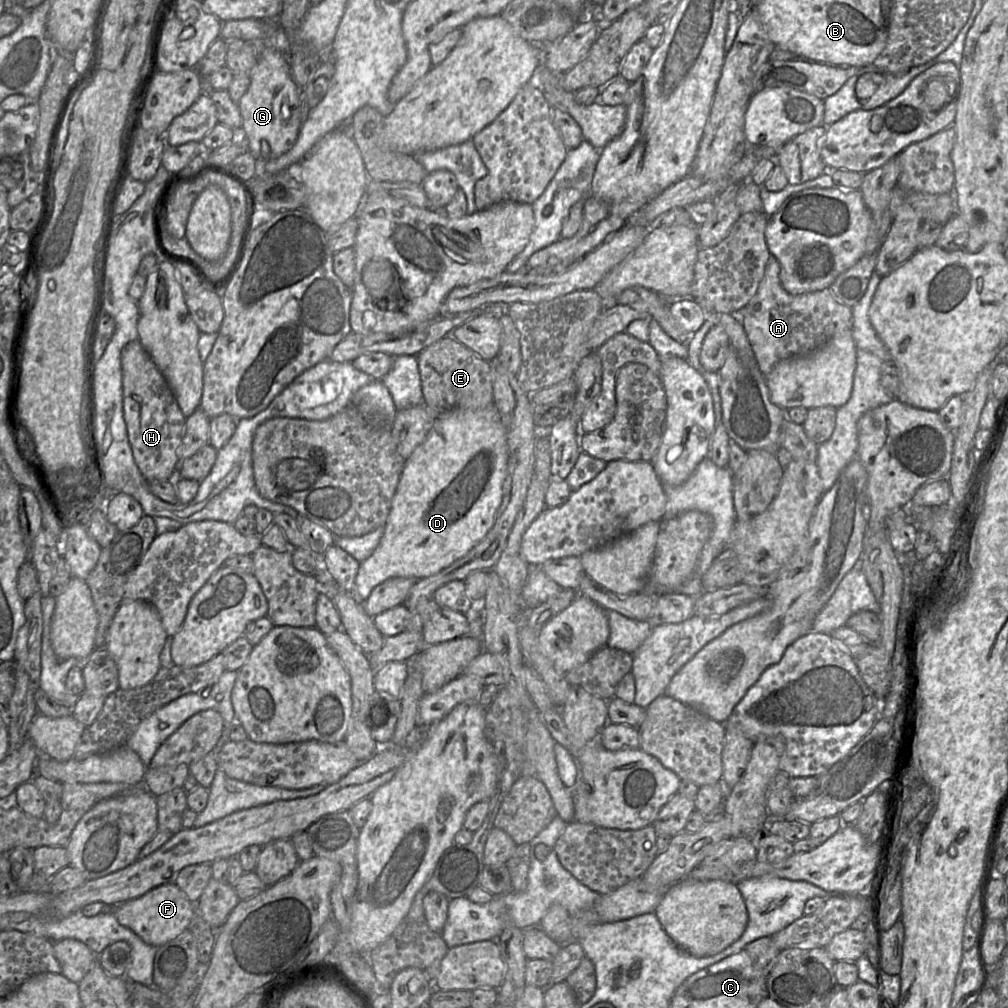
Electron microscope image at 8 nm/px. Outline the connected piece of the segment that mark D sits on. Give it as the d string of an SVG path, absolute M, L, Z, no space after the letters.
M494 403L483 409L451 409L437 414L425 440L406 460L384 534L370 557L360 563L355 578L357 600L366 600L372 590L390 578L423 579L465 556L492 528L503 498L508 471L507 427Z

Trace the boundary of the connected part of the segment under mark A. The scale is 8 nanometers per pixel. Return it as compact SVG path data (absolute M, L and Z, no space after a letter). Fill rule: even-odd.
M771 255L755 295L739 312L729 313L738 315L752 346L755 360L764 376L768 375L779 361L793 356L810 354L825 345L835 334L852 330L853 327L852 309L840 303L829 288L802 294L791 294L783 288L779 274L780 264Z

